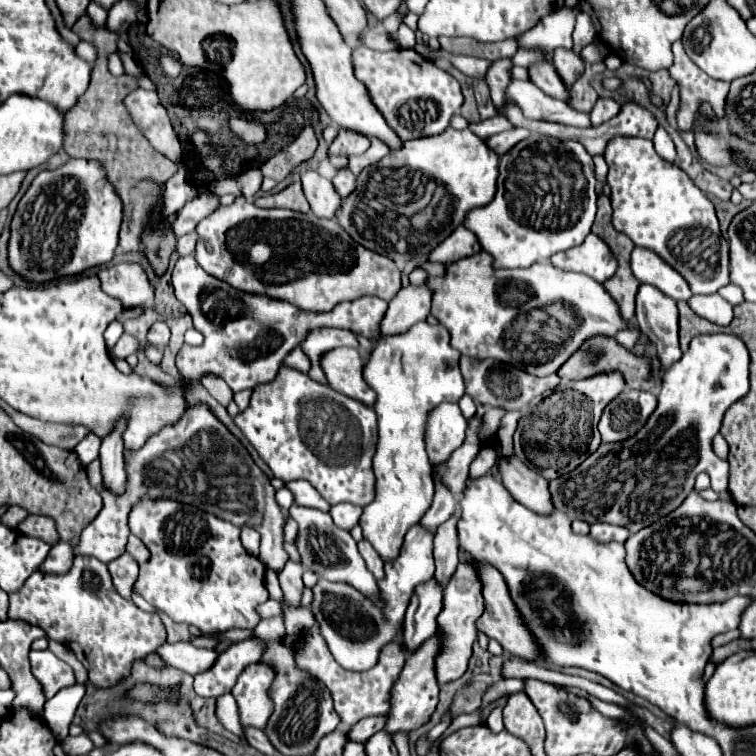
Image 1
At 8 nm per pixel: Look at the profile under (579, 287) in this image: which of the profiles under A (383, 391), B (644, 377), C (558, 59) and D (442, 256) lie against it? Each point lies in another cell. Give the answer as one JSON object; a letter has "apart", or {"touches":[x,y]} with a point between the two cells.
{"A":{"touches":[450,338]},"B":{"touches":[581,346]},"C":"apart","D":{"touches":[464,257]}}

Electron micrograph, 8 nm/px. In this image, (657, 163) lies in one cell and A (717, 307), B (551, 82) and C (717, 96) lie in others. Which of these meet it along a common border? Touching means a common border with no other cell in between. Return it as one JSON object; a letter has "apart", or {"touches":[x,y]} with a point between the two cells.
{"A":{"touches":[704,294]},"B":"apart","C":"apart"}

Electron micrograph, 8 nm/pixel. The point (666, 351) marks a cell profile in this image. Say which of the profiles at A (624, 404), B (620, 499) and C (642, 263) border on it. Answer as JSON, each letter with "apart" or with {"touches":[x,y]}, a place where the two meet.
{"A":"apart","B":{"touches":[675,361]},"C":{"touches":[660,291]}}

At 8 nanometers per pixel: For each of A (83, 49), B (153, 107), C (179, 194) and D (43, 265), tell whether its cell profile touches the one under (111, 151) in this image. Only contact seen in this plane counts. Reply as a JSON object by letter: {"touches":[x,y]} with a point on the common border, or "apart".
{"A":{"touches":[94,45]},"B":{"touches":[143,131]},"C":{"touches":[164,189]},"D":{"touches":[115,190]}}

